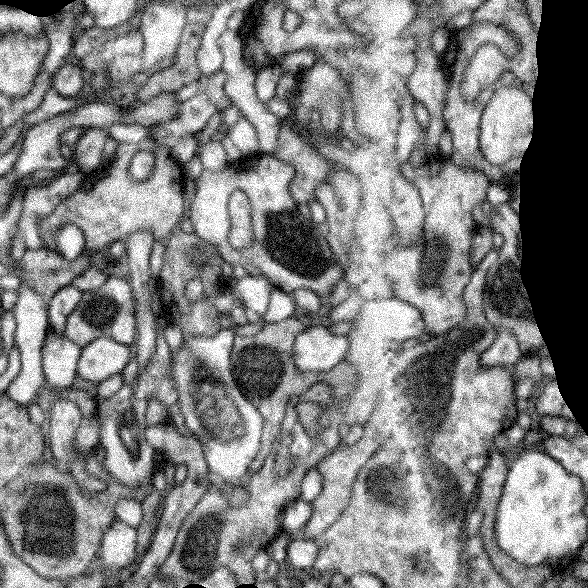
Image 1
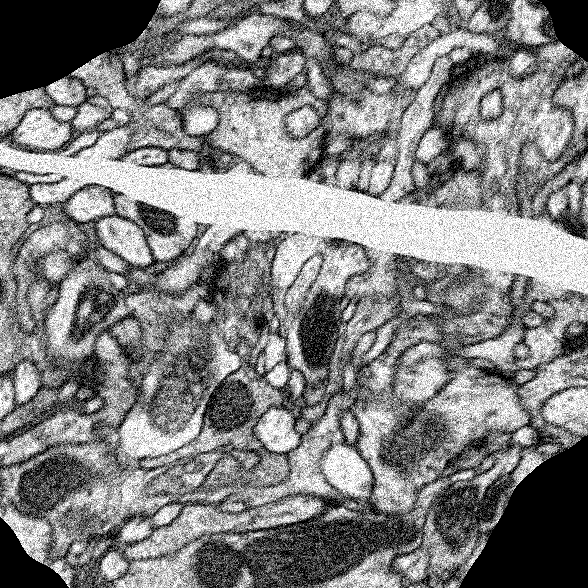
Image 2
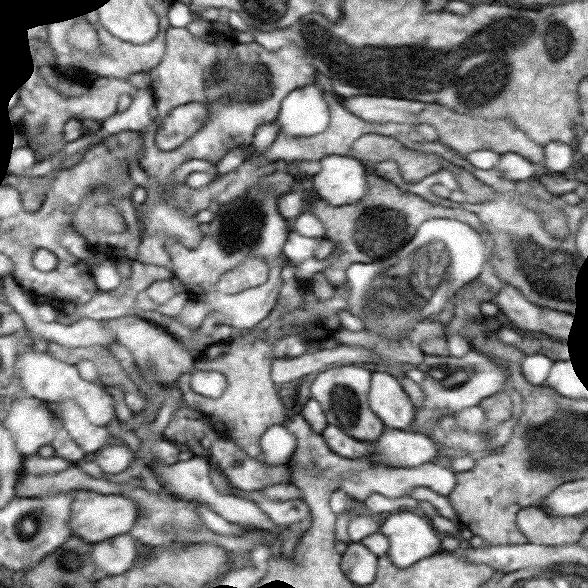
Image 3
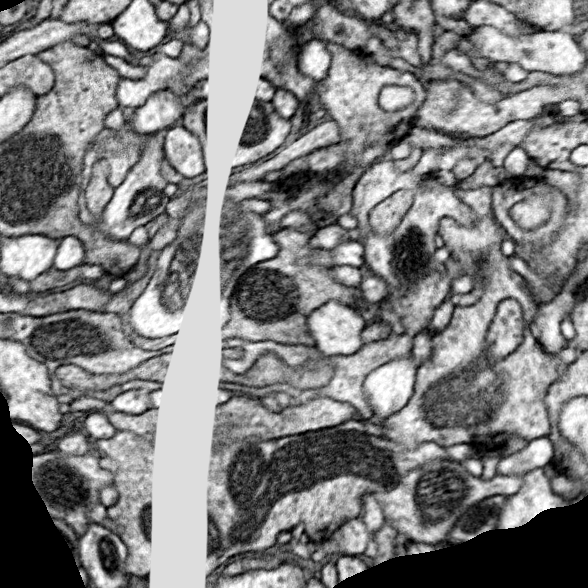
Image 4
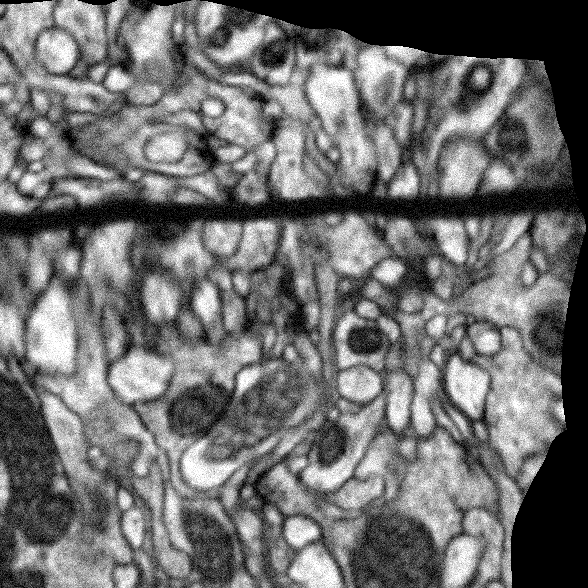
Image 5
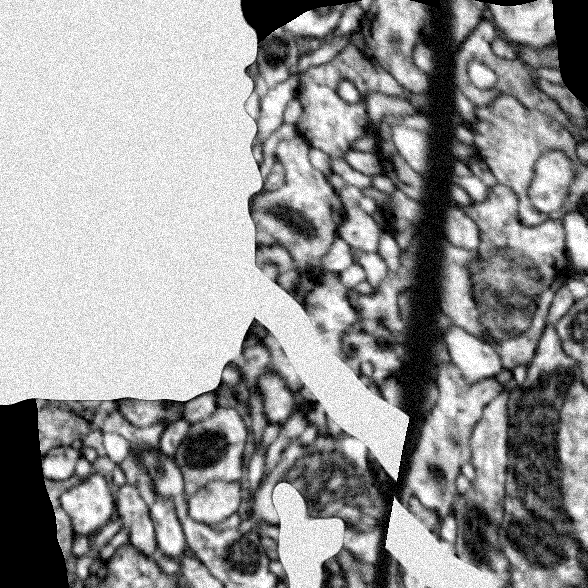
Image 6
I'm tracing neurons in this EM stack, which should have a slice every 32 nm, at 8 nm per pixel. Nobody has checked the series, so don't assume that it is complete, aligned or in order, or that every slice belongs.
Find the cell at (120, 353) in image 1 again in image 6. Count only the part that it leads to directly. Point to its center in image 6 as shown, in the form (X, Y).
(214, 504)

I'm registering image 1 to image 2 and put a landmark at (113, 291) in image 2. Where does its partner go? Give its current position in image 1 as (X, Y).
(128, 402)

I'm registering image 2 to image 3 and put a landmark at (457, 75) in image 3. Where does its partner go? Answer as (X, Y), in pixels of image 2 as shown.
(246, 566)

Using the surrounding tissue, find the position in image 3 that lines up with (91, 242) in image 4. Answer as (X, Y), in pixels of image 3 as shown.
(510, 369)

